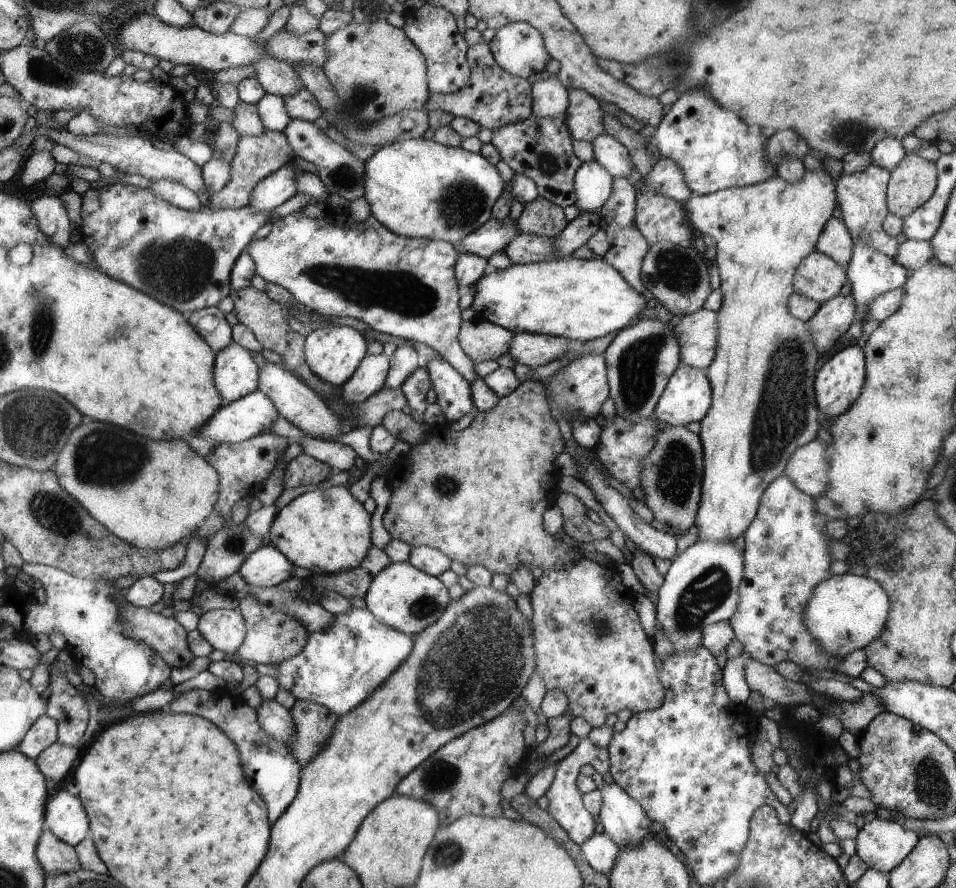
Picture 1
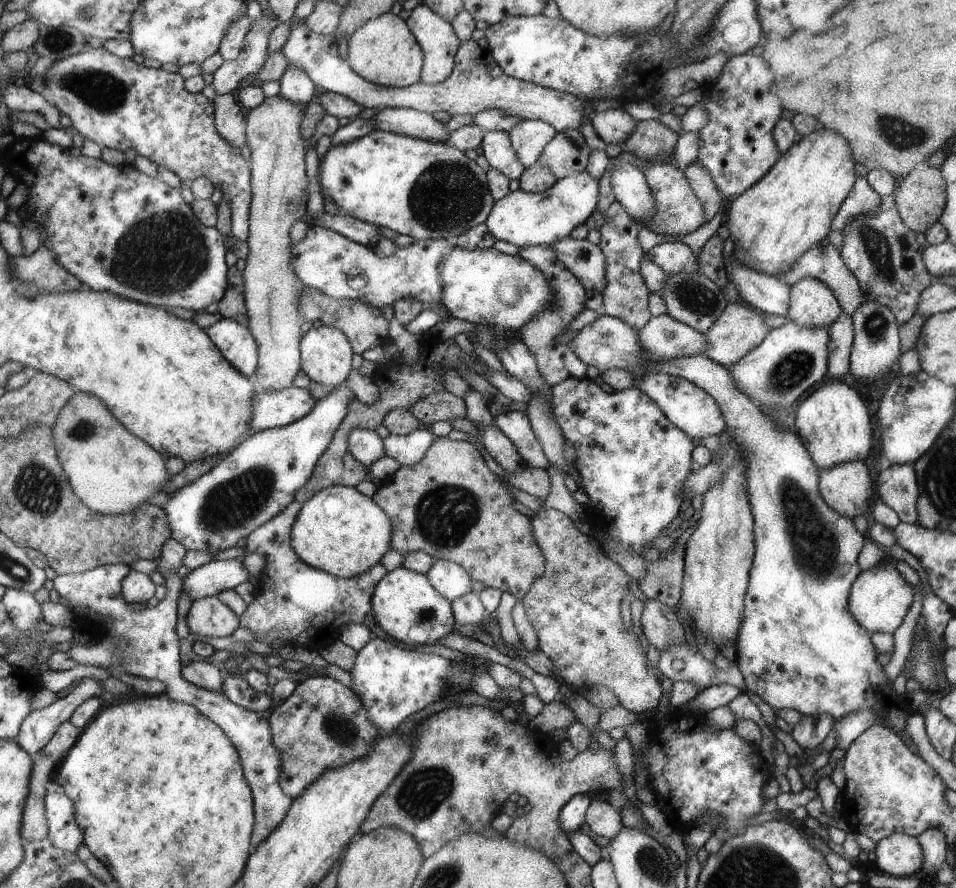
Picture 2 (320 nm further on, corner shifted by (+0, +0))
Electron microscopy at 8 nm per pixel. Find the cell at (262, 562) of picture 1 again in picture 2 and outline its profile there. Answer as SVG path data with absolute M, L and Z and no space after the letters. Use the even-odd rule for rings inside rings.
M235 559L212 560L191 571L184 578L184 591L194 600L214 597L226 590L239 586L241 582L253 581L249 577L243 561Z

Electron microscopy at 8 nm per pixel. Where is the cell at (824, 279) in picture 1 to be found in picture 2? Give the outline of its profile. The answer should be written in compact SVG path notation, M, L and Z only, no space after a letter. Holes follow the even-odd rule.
M803 277L793 283L789 297L784 319L802 327L829 328L842 312L842 307L832 290L813 277Z

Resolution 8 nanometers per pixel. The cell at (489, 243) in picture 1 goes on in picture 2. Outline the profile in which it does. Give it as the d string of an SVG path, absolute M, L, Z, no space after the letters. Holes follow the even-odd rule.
M587 171L568 174L541 192L526 193L518 188L494 201L484 223L495 240L510 242L517 248L550 246L569 235L575 226L585 223L597 207L598 188L598 180Z

